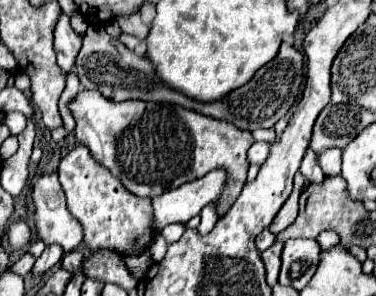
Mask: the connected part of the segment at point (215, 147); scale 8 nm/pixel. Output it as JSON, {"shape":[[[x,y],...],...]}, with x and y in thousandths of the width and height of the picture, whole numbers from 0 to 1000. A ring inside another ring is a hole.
{"shape":[[[229,301],[202,321],[186,368],[202,402],[202,470],[239,503],[266,557],[367,666],[415,666],[484,618],[532,605],[569,571],[596,571],[606,598],[574,679],[580,733],[596,733],[628,679],[628,639],[649,632],[649,584],[660,571],[654,517],[676,483],[665,443],[638,443],[601,409],[500,375],[479,355],[388,341],[303,348],[277,334],[271,314]]]}

